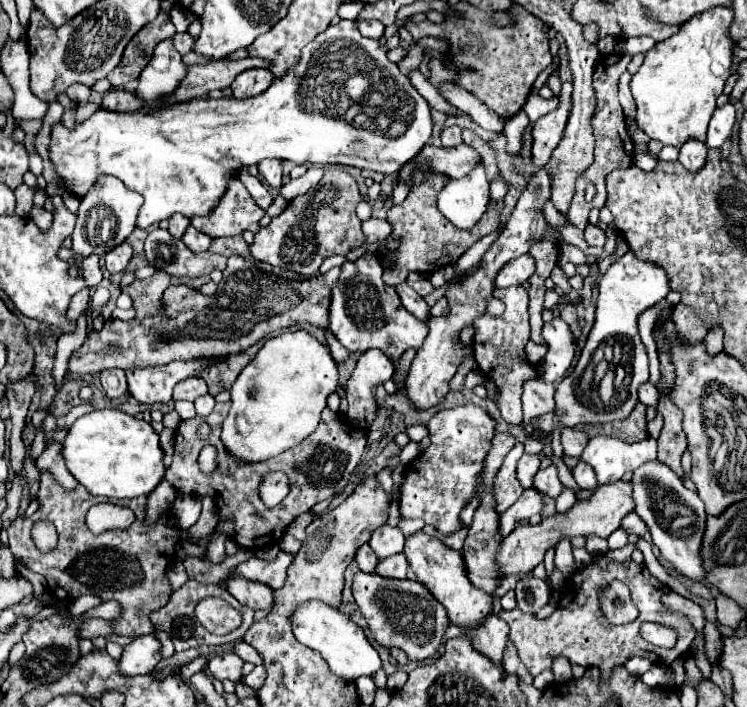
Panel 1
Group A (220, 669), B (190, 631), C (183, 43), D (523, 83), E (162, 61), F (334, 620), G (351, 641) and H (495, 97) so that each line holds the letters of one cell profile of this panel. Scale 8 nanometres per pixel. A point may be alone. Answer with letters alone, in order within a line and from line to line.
A
B
C
D H
E
F G

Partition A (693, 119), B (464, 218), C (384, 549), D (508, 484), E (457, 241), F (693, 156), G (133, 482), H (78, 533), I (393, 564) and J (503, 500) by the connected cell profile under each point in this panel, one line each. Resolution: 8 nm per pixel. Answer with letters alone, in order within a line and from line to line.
A
B
C
D J
E
F
G
H
I

